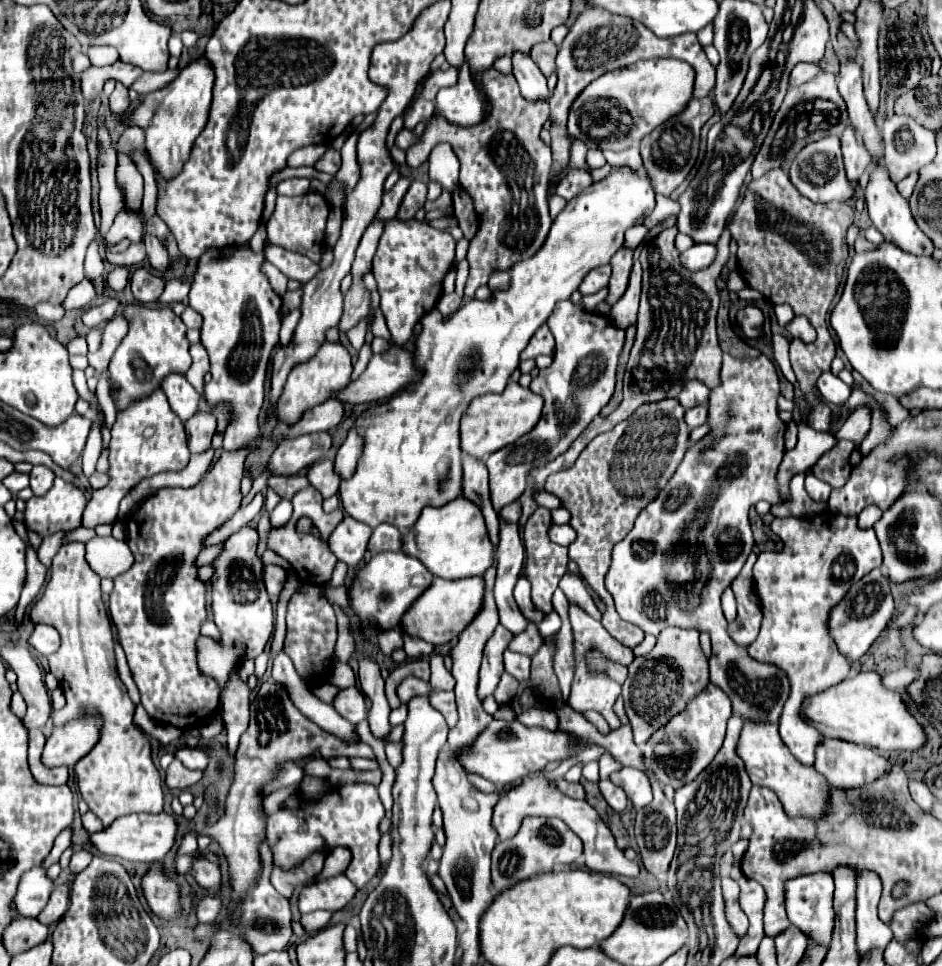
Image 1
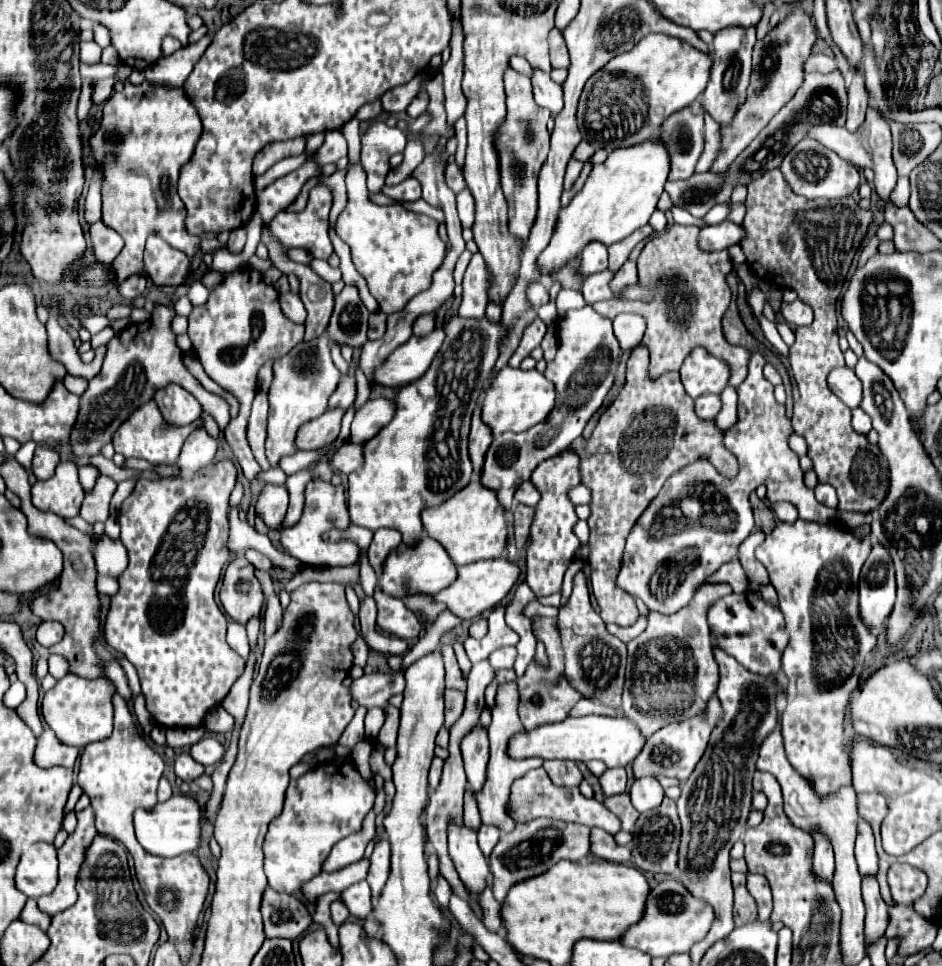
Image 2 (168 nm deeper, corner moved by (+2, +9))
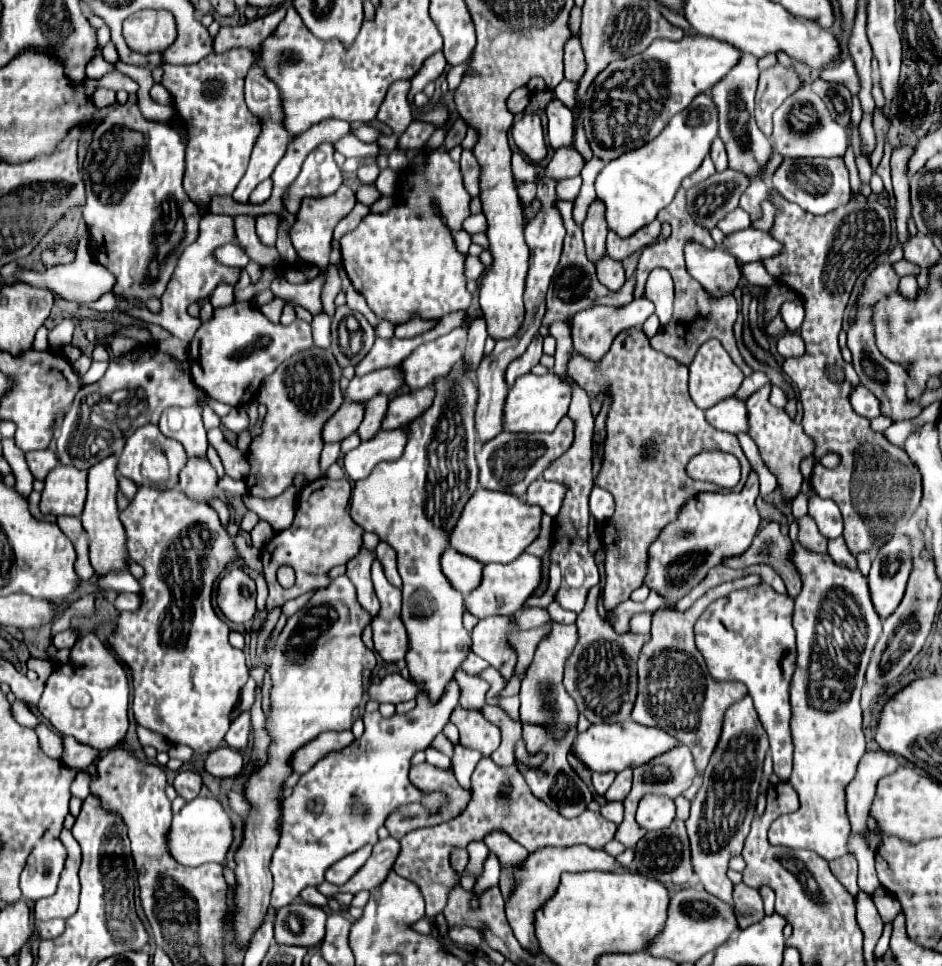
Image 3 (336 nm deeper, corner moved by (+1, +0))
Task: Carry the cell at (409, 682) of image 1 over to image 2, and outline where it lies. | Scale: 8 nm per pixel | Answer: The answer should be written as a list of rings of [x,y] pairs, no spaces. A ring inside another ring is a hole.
[[[402,672],[364,674],[362,678],[356,678],[352,682],[350,690],[352,690],[352,698],[360,706],[384,708],[394,694],[404,692],[404,674]]]

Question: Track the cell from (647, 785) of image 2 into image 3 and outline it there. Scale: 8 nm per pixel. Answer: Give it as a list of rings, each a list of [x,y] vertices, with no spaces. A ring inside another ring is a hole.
[[[647,793],[641,801],[639,801],[639,809],[637,809],[637,823],[643,829],[659,829],[659,827],[667,827],[675,817],[675,805],[673,799],[669,799],[667,795],[653,795]]]

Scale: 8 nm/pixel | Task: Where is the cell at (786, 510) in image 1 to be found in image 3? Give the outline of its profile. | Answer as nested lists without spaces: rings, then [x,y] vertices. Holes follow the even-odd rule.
[[[805,515],[797,519],[799,525],[799,543],[811,551],[825,551],[827,549],[827,539],[823,539],[823,535],[819,535],[815,521]]]

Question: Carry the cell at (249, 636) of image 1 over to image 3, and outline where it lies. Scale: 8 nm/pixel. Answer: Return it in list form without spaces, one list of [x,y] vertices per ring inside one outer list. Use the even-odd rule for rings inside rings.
[[[239,567],[229,569],[221,577],[217,589],[217,605],[231,623],[241,625],[251,621],[255,615],[255,599],[257,599],[255,581]]]

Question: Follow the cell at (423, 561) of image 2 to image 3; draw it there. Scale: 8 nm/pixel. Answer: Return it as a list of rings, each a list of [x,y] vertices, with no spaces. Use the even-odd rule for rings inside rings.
[[[445,549],[441,555],[441,571],[449,579],[451,587],[461,591],[463,597],[467,597],[481,579],[481,563],[475,563],[475,559],[467,559],[465,555],[459,555],[457,551]]]

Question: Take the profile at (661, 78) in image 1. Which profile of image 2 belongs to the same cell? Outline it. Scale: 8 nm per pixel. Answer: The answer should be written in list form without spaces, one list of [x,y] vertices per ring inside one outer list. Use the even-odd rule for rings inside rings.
[[[648,34],[642,38],[630,52],[616,56],[610,64],[606,64],[594,78],[590,78],[582,90],[582,98],[578,104],[578,126],[586,142],[590,142],[594,148],[620,148],[620,146],[634,146],[638,142],[644,142],[646,138],[652,138],[654,132],[662,126],[662,122],[678,112],[690,106],[702,90],[706,88],[706,82],[710,80],[710,66],[712,66],[712,52],[702,52],[688,42],[666,36],[666,34]]]

